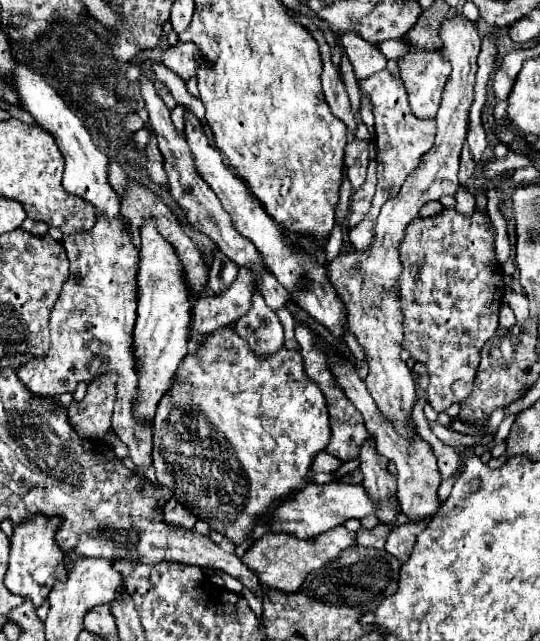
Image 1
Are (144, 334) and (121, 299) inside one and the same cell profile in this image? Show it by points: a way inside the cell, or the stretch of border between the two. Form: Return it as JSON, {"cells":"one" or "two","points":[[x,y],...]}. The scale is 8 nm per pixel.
{"cells":"two","points":[[140,248],[140,261],[138,266],[136,282],[136,323],[133,331],[135,355],[139,358],[141,366],[141,370],[139,371],[139,389]]}

